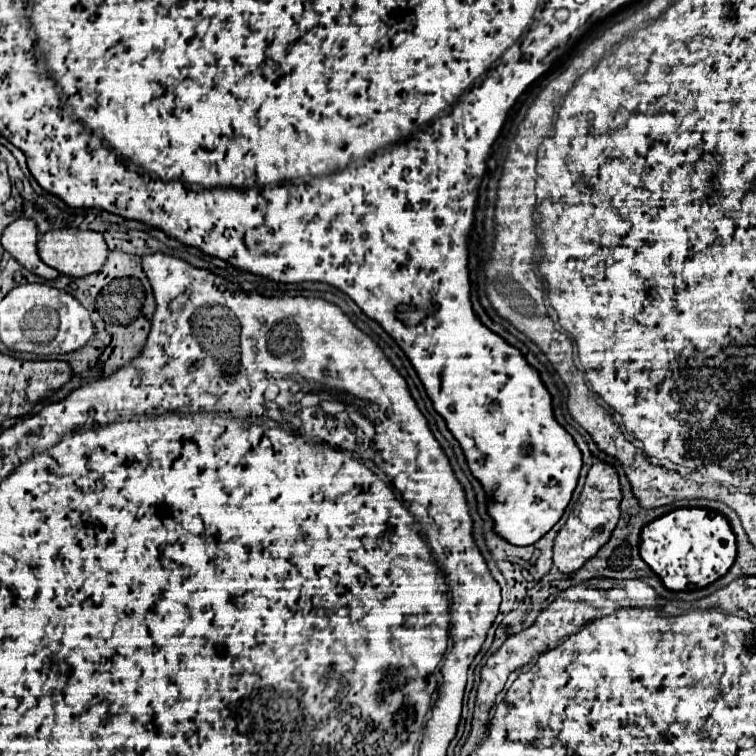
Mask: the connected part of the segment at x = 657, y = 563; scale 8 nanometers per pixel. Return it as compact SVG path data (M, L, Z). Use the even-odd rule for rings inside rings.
M680 508L650 522L642 530L640 556L668 590L706 588L722 578L734 564L736 536L728 520L718 512L706 508Z

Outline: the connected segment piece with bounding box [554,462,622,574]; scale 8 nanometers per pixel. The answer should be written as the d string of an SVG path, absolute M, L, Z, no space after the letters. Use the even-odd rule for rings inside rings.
M596 462L586 476L586 484L578 498L578 504L574 504L572 514L568 516L566 524L562 526L554 542L554 566L560 572L564 574L576 572L610 540L612 530L616 528L620 518L620 500L622 500L622 490L614 466Z

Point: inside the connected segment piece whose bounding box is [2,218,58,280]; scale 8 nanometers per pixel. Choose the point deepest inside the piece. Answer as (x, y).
(19, 239)

